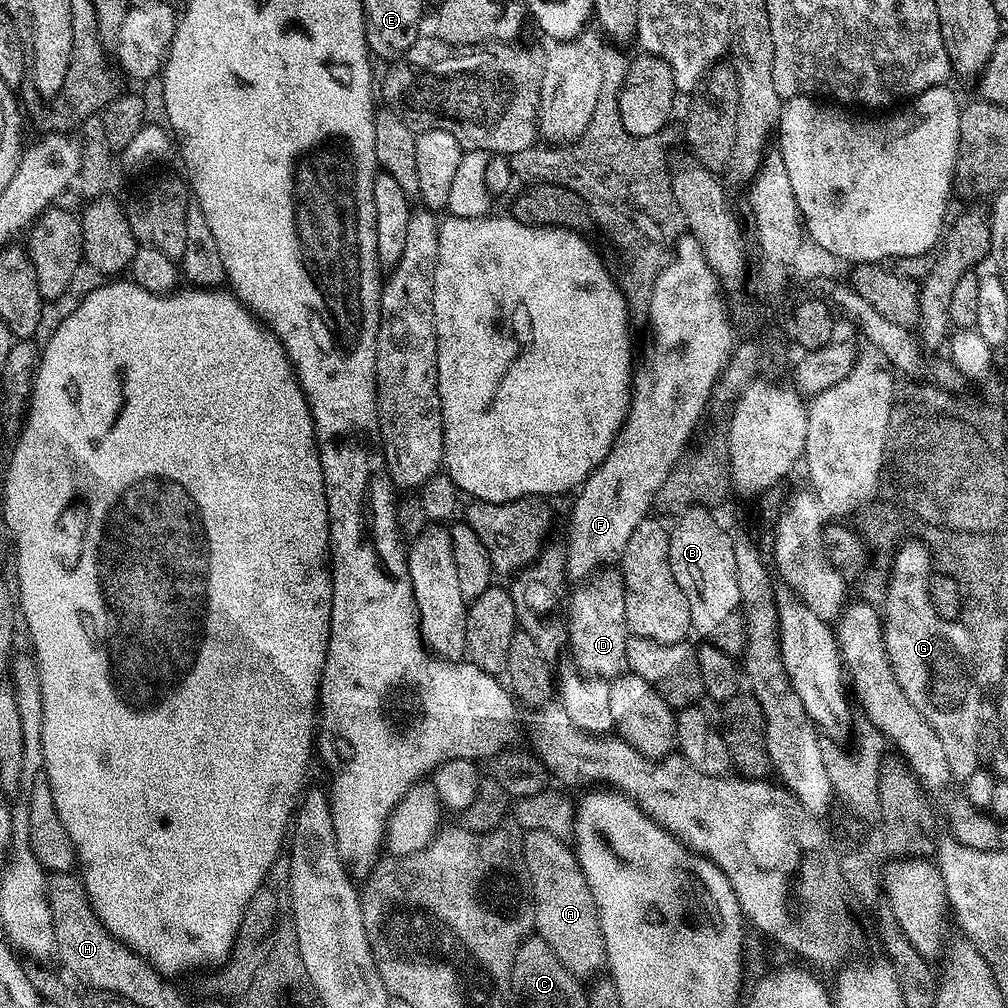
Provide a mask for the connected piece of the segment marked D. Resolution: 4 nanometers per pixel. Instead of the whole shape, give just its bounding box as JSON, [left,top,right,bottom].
[566,566,629,678]

